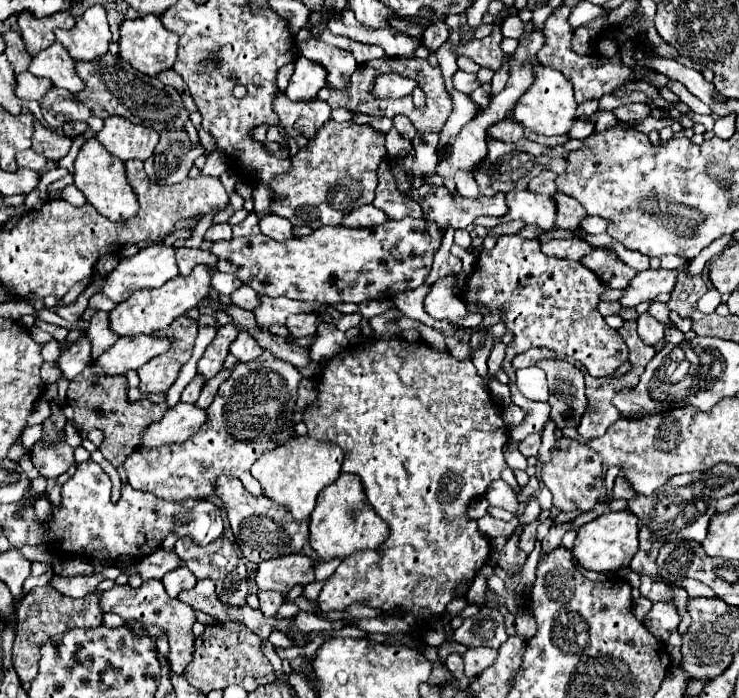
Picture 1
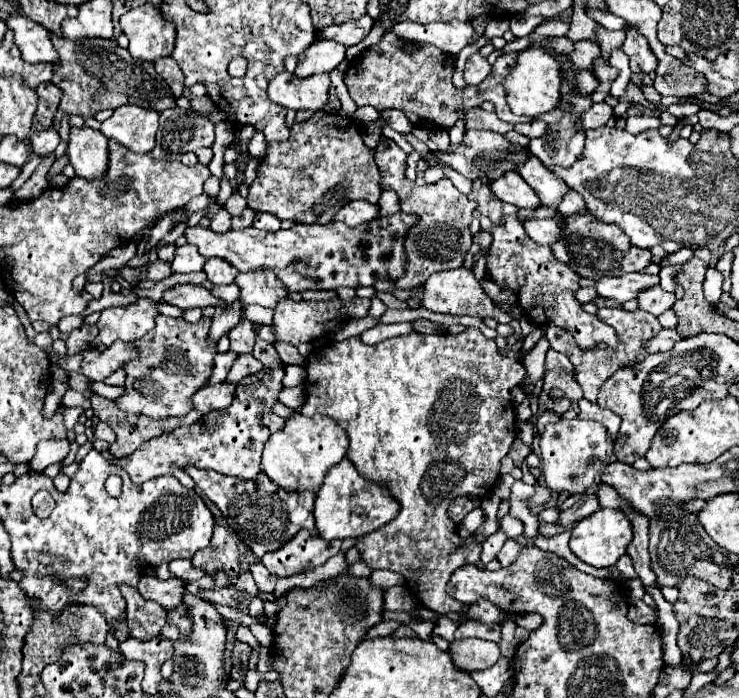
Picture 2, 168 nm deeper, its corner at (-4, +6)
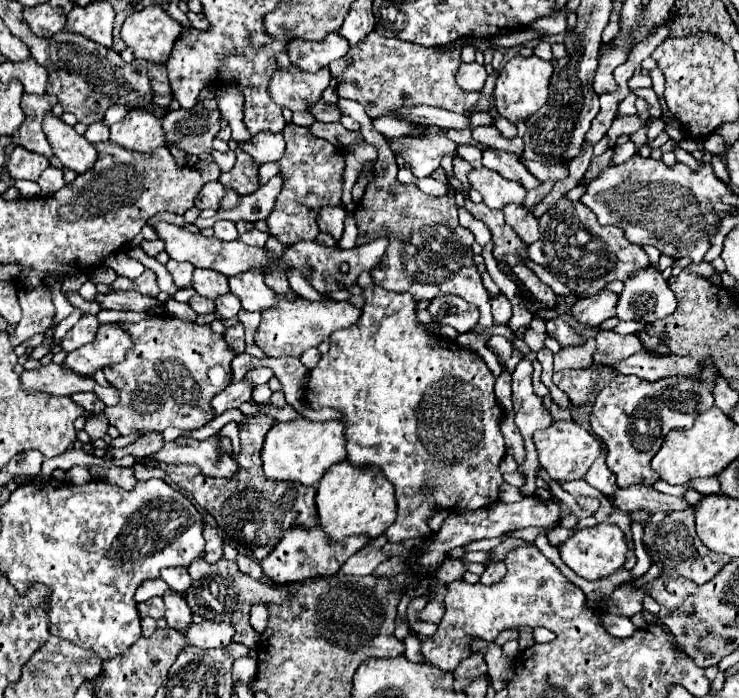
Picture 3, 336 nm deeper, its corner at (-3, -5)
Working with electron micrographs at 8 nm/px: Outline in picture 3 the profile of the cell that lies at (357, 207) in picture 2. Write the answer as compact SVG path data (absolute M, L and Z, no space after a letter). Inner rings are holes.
M329 206L321 208L321 214L317 218L321 232L333 236L339 242L341 236L343 236L343 228L345 228L345 216L347 216L347 212L341 206L337 206L337 208L329 208Z

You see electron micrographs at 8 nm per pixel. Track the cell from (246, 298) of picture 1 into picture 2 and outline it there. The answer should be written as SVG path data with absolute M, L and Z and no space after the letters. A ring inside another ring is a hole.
M230 283L230 285L214 285L212 289L210 289L210 293L214 293L214 297L218 297L218 299L222 299L222 301L228 301L228 303L232 303L232 301L236 301L240 295L240 289L236 287L236 283Z

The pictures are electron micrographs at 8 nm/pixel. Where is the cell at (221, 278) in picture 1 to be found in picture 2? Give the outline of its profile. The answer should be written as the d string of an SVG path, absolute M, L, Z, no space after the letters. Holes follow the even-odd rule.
M208 259L204 263L204 273L208 277L208 281L220 285L220 283L234 283L236 277L236 269L232 265L228 265L226 261L220 259Z

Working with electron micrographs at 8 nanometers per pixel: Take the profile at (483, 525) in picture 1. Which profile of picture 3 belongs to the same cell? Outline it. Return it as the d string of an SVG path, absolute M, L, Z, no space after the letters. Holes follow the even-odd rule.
M521 360L513 372L513 408L515 408L515 424L523 434L525 447L525 461L518 471L525 474L526 484L519 488L523 497L536 492L537 471L541 467L538 454L533 442L533 432L547 428L553 418L543 408L541 398L533 394L531 386L531 374L533 366L527 360Z

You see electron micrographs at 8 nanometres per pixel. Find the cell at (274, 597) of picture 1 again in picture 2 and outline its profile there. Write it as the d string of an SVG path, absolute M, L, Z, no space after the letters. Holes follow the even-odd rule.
M260 561L250 565L250 573L252 573L252 577L254 577L254 581L256 581L256 585L262 593L272 593L274 591L274 585L276 585L278 577L274 573L270 573Z

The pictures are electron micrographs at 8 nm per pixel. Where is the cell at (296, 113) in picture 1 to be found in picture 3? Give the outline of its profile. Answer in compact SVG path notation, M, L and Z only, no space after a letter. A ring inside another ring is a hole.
M291 66L291 70L287 72L275 72L269 82L269 94L281 108L289 108L291 112L307 112L311 104L319 102L329 82L329 68L323 68L315 74L307 74Z

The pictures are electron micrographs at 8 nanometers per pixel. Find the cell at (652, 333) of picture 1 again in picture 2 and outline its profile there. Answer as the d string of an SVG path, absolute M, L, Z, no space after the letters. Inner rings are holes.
M652 285L652 287L644 289L644 291L640 291L636 299L638 299L638 307L652 313L654 317L658 317L666 309L670 309L672 303L676 301L674 293L664 291L660 285Z

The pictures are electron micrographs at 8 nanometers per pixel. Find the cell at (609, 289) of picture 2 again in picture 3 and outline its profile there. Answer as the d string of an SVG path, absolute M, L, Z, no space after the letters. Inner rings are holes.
M601 290L595 296L579 298L573 306L573 314L579 322L587 326L597 326L603 320L615 316L615 300L619 300L619 294L611 290Z

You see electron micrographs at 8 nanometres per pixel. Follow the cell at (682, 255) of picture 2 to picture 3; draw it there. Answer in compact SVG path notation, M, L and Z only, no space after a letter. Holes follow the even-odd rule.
M705 261L699 264L692 263L685 267L683 270L688 273L698 274L707 279L714 273L718 273L710 263Z

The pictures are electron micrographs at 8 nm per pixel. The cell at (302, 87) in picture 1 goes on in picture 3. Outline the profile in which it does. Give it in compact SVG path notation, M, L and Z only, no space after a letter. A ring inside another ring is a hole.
M331 32L323 42L309 42L299 38L293 40L289 44L289 60L303 72L319 72L319 68L329 66L331 60L345 56L347 50L347 40L343 40L337 32Z

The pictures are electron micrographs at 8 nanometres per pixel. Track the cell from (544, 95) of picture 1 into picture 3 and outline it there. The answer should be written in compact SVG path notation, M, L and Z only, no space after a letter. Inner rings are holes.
M515 56L511 58L503 68L501 74L497 78L497 86L495 86L495 100L497 100L497 112L511 120L513 124L517 122L525 122L527 116L535 114L549 96L549 80L553 76L553 64L547 60L541 60L539 56L529 56L529 58L521 58Z

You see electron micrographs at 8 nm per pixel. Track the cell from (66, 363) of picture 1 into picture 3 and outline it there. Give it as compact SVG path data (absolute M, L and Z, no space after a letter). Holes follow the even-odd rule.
M85 314L85 316L67 332L67 336L65 336L63 342L61 342L61 348L63 348L65 352L73 352L73 350L77 350L77 348L89 344L91 340L95 340L97 328L99 328L97 318L91 316L91 314Z

